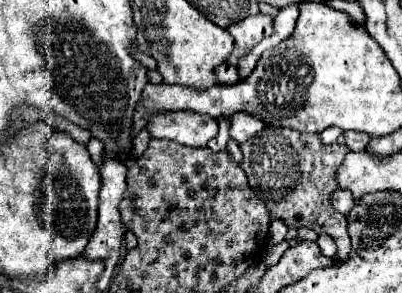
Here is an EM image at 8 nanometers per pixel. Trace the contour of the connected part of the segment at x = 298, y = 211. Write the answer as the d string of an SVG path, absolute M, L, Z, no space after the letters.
M264 128L262 134L254 136L252 140L248 140L246 144L240 144L242 150L242 168L248 174L248 184L250 188L256 192L258 198L264 200L266 208L270 210L272 218L280 218L284 220L290 228L312 228L318 234L330 234L336 240L338 246L338 256L342 260L350 258L350 236L348 236L348 222L344 214L338 214L332 204L330 204L330 194L338 188L338 180L336 180L336 170L340 168L344 156L348 154L346 146L340 144L322 144L318 134L302 134L298 130L292 128Z

